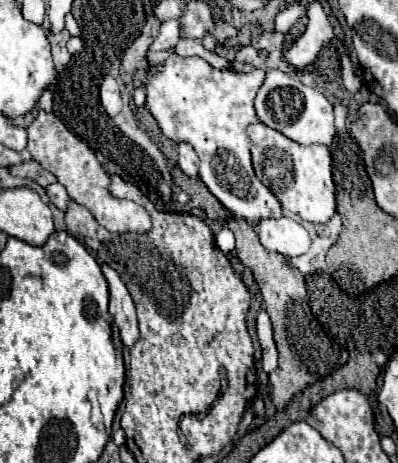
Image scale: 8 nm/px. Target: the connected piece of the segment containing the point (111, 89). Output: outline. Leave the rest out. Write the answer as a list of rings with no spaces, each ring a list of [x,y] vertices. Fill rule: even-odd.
[[[107,75],[103,79],[103,83],[99,87],[99,97],[101,97],[101,105],[107,111],[107,115],[113,117],[121,111],[121,105],[123,105],[121,103],[121,87],[111,75]]]

